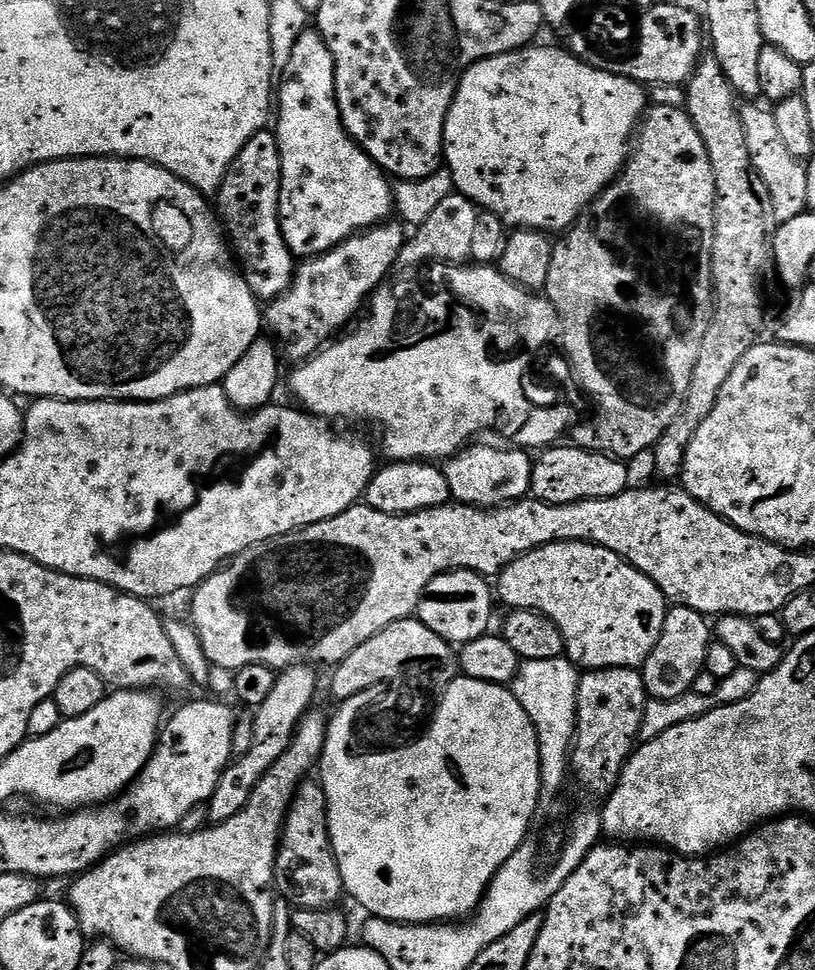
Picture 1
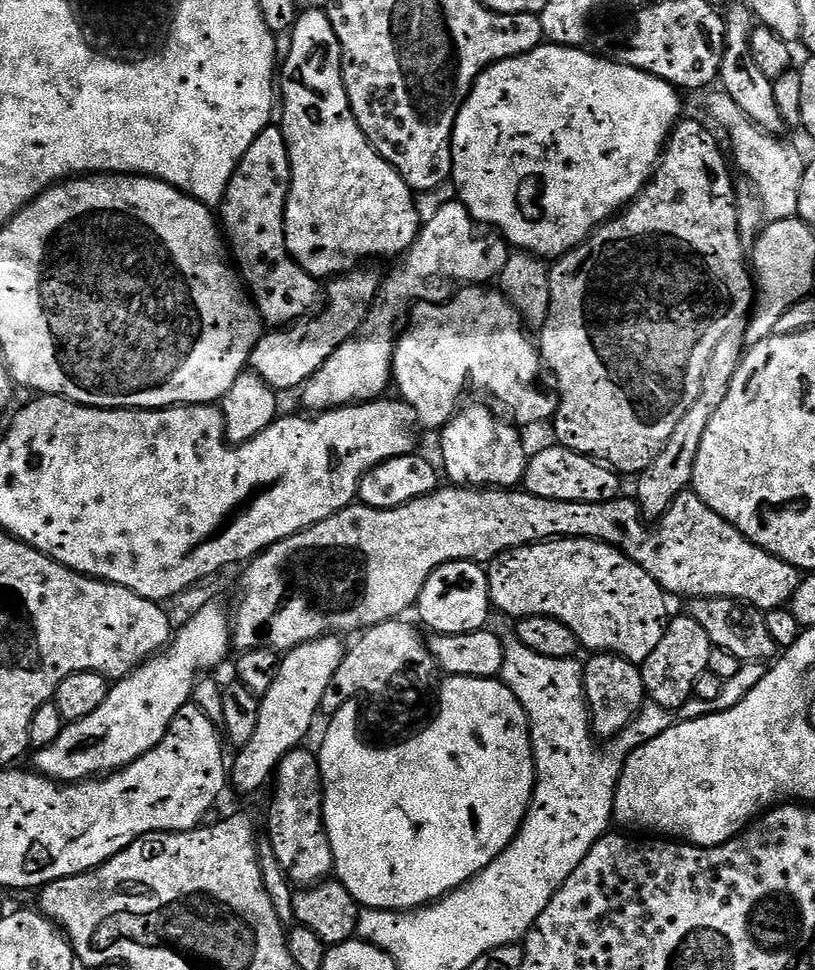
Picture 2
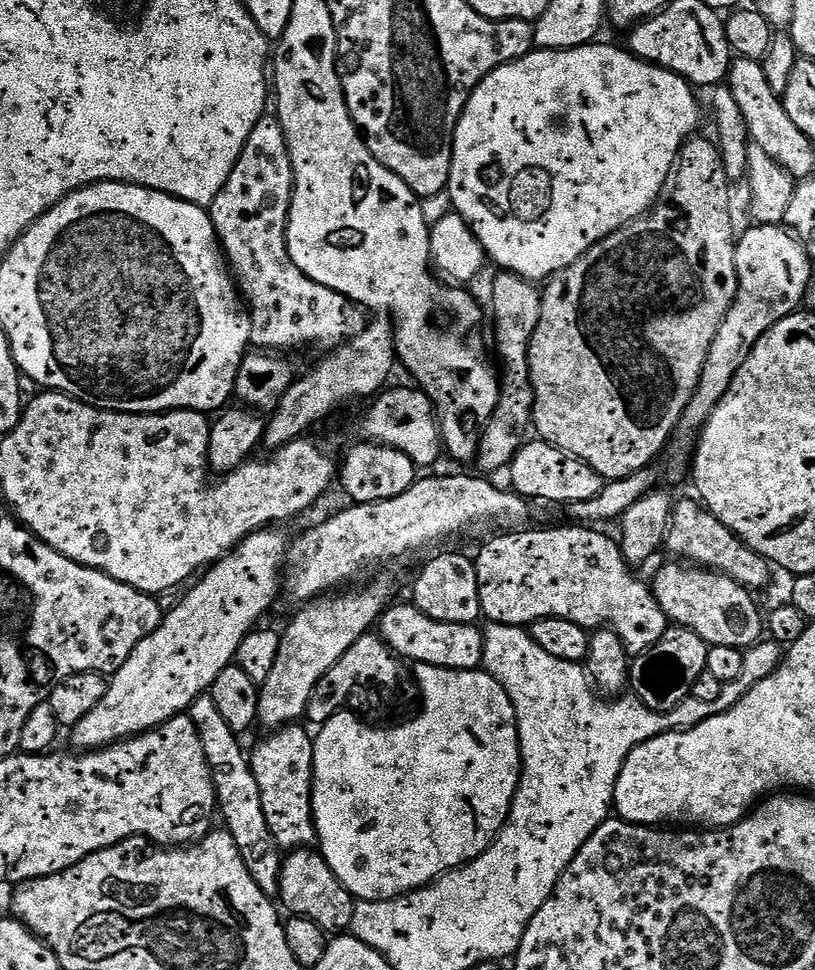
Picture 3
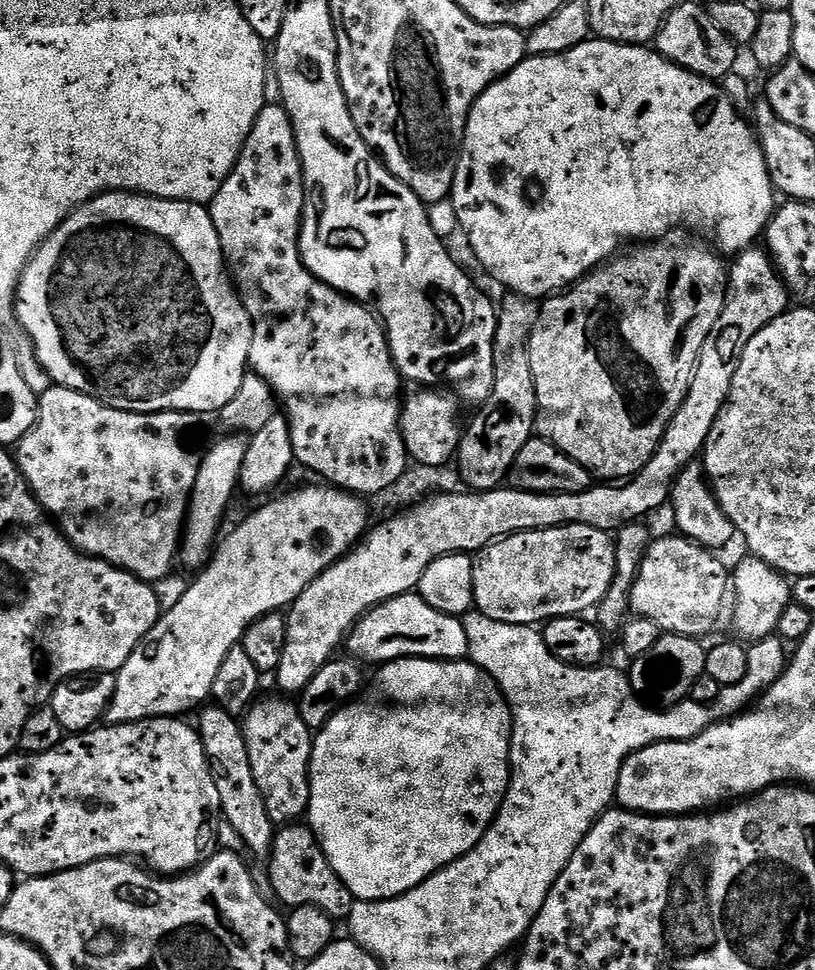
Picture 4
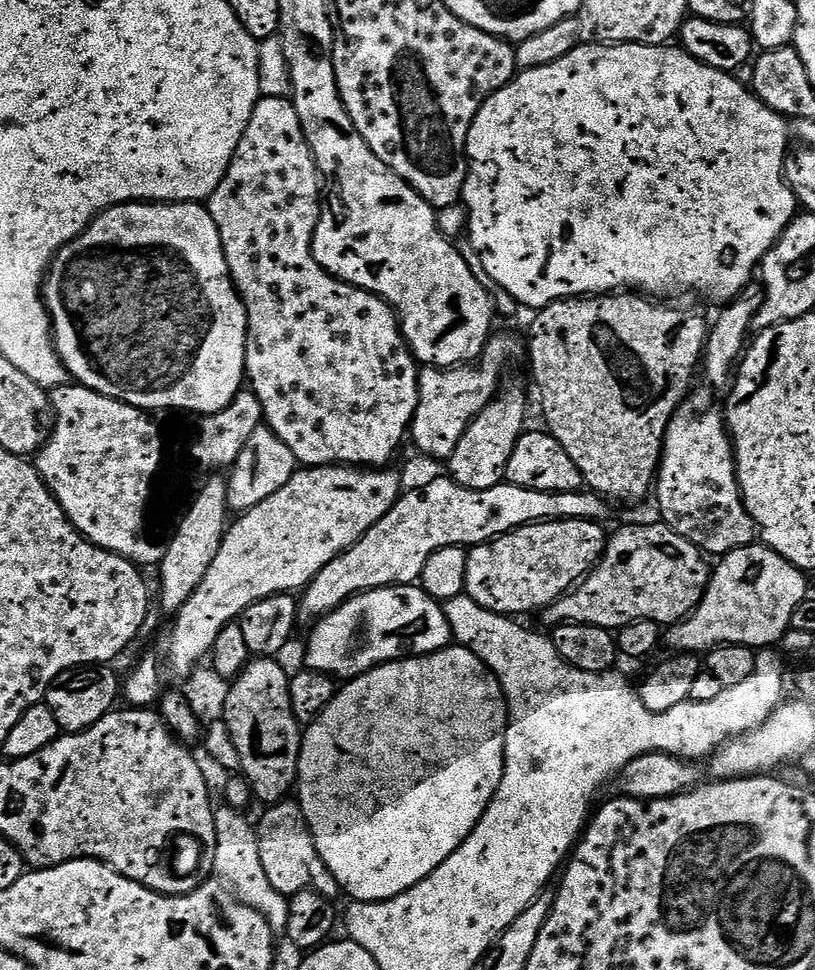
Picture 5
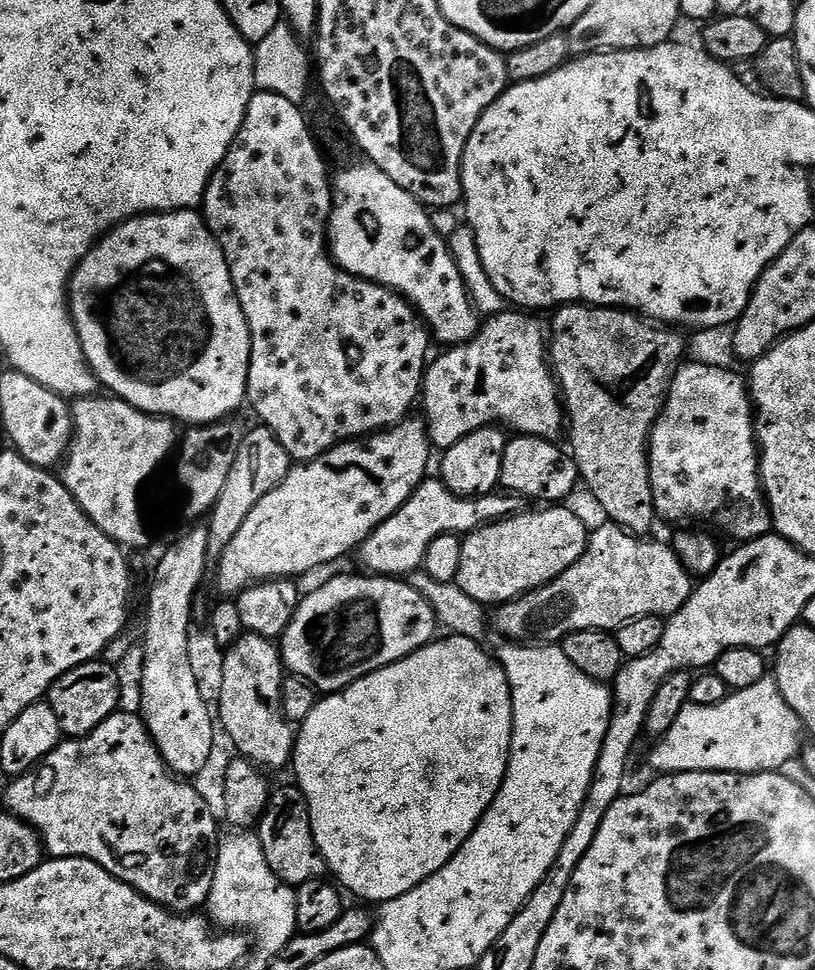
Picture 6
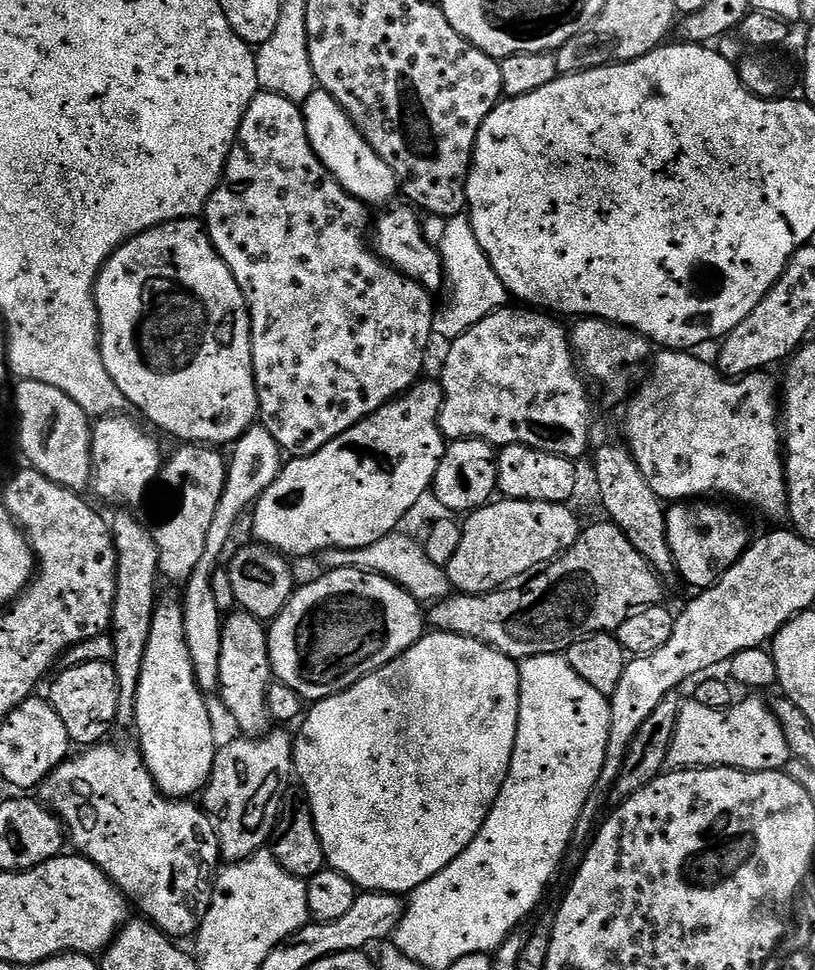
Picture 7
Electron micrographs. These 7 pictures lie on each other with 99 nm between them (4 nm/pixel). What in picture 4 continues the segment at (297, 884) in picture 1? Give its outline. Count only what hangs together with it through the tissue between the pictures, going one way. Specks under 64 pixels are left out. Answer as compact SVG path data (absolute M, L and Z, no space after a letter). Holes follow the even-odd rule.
M275 695L257 699L244 713L242 727L246 738L246 754L250 754L250 770L254 770L254 782L258 782L266 814L270 814L273 825L283 826L299 821L308 811L308 775L314 732L306 726L306 722L302 722L300 709L293 701L292 704L288 701L291 699Z

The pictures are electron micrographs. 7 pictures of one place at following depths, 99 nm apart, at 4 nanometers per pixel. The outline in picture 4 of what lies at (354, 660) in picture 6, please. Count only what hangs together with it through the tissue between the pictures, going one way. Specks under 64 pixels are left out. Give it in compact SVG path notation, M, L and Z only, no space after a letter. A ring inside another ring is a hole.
M415 591L382 602L361 616L348 634L346 648L357 661L369 660L383 666L389 660L407 660L414 656L462 660L468 656L468 639L461 617L447 616L430 606Z

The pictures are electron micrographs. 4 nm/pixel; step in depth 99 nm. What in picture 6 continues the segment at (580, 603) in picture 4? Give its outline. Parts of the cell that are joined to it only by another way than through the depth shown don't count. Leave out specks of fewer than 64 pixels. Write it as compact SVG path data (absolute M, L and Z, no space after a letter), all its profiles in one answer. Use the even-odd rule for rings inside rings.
M544 506L541 512L521 510L492 524L484 524L467 533L462 540L462 562L458 562L458 574L455 584L474 602L485 606L499 606L507 600L515 600L517 596L525 596L528 592L548 584L558 574L562 574L582 554L588 551L590 528L584 525L580 516L575 516L568 506Z

